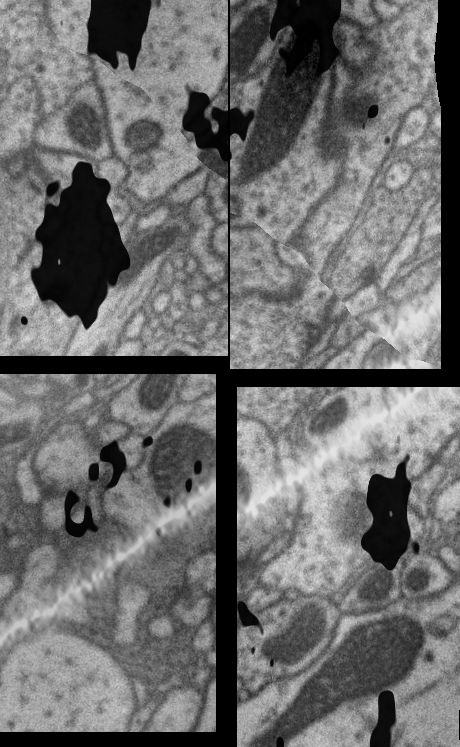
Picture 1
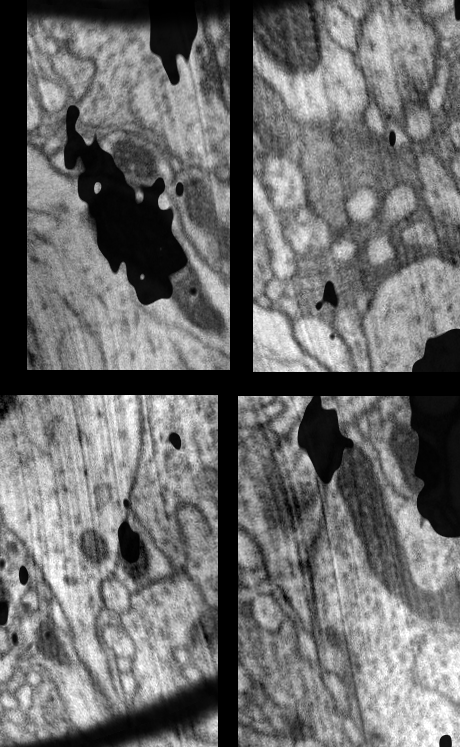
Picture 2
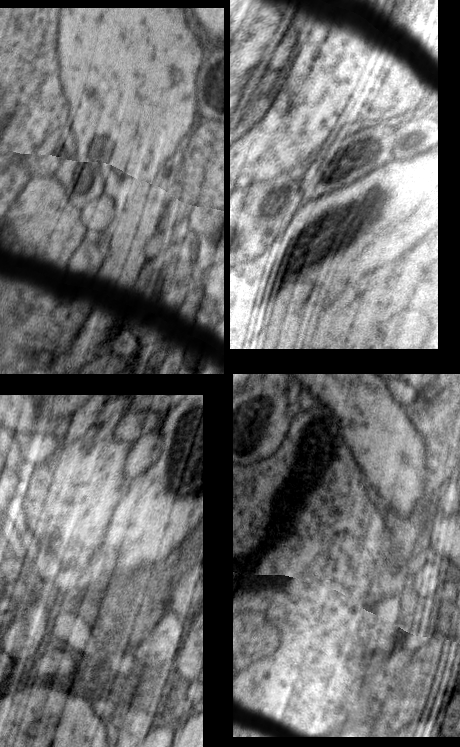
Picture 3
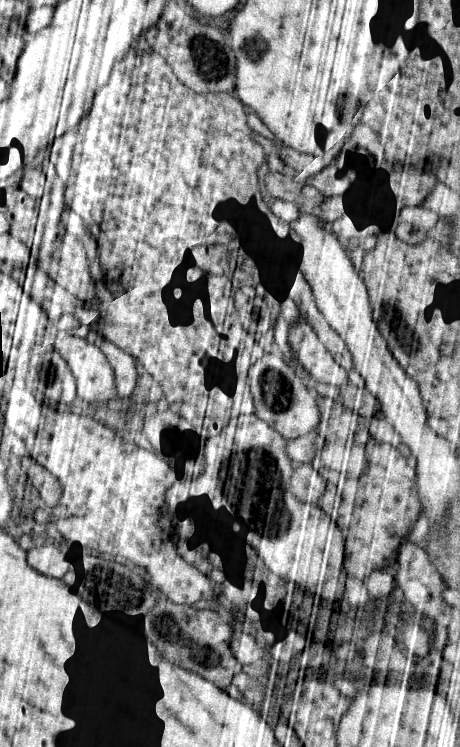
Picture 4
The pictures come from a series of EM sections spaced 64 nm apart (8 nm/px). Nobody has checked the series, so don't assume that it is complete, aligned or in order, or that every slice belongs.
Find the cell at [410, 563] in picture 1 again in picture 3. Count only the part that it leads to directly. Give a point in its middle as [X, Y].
[421, 136]

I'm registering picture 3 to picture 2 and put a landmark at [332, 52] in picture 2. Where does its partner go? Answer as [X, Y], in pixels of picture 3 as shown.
[154, 471]

